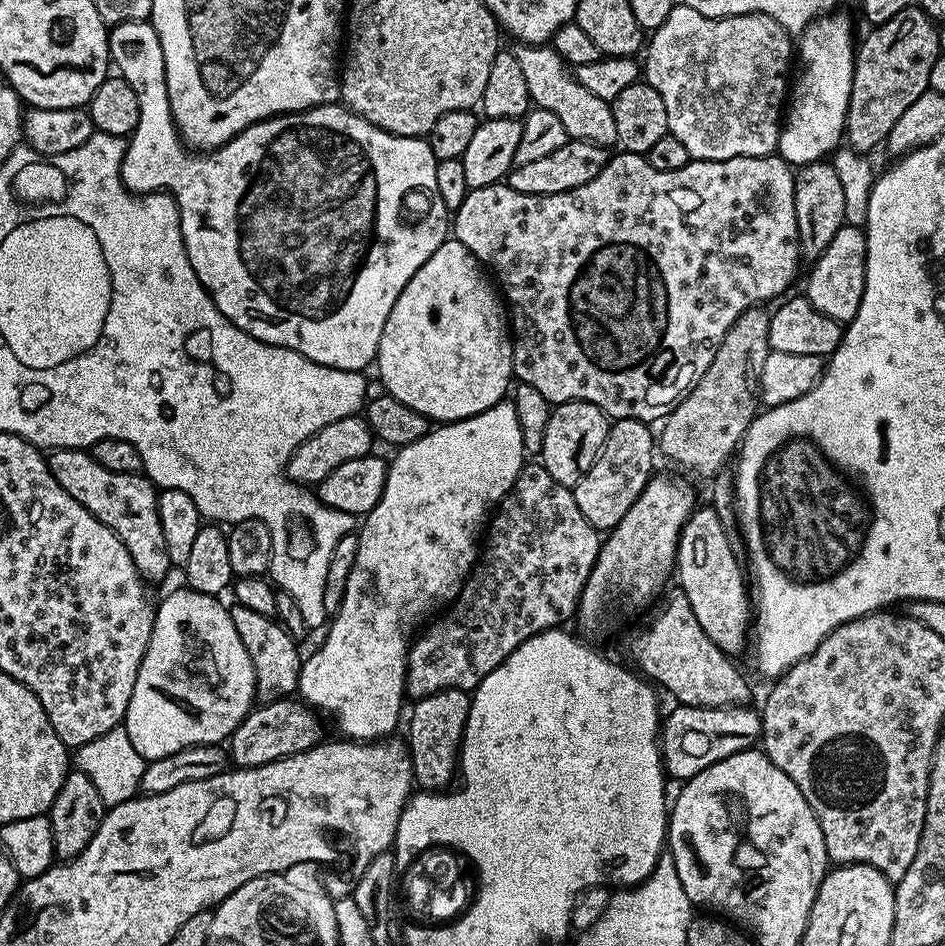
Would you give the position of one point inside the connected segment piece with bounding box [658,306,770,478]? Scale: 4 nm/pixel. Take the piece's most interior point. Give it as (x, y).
(705, 429)

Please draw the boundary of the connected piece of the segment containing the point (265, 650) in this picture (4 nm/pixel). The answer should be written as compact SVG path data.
M239 606L233 607L231 613L234 630L238 630L238 638L242 638L246 654L250 654L257 697L264 702L291 697L300 686L302 655L300 656L299 650L296 649L299 648L297 641L271 616L263 616L255 610L246 610Z

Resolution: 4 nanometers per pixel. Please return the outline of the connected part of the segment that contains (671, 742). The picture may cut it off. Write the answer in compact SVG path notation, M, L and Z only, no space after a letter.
M682 704L673 709L662 720L660 759L665 773L677 782L694 778L694 774L714 766L714 762L722 762L722 758L749 751L755 745L752 743L761 739L760 714L755 707L699 708Z

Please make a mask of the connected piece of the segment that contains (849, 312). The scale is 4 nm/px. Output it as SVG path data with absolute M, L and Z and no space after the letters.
M845 224L838 230L838 234L834 234L830 246L822 250L820 257L811 261L806 295L818 314L826 314L826 318L834 318L842 326L846 326L858 314L858 306L862 306L862 294L866 286L867 249L865 229L854 224Z

